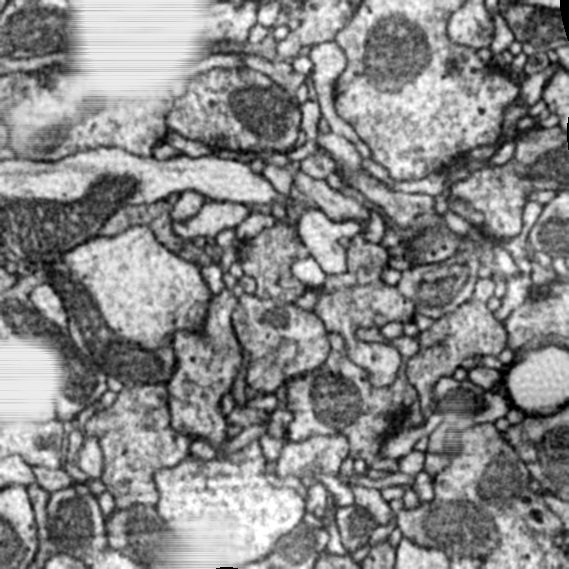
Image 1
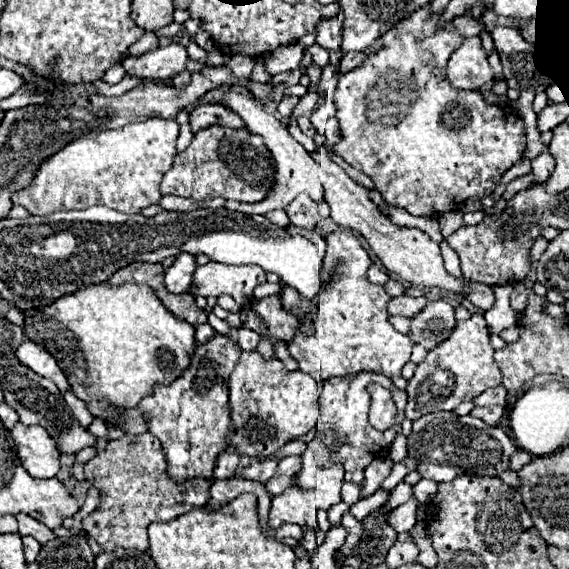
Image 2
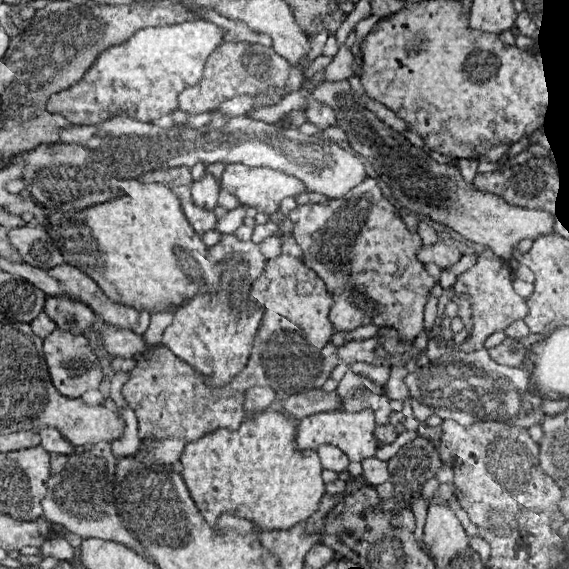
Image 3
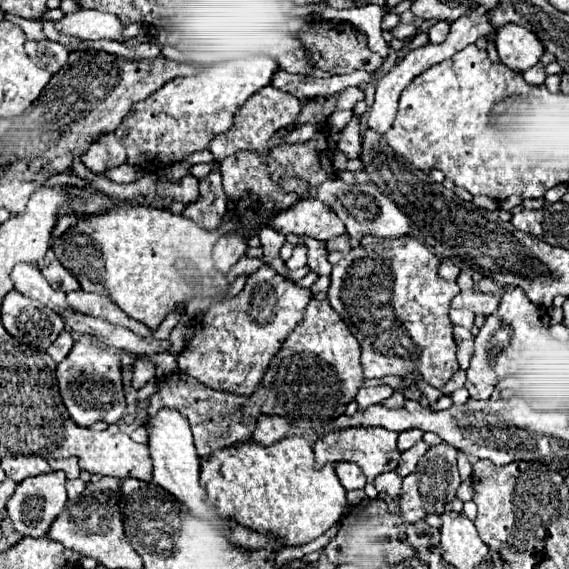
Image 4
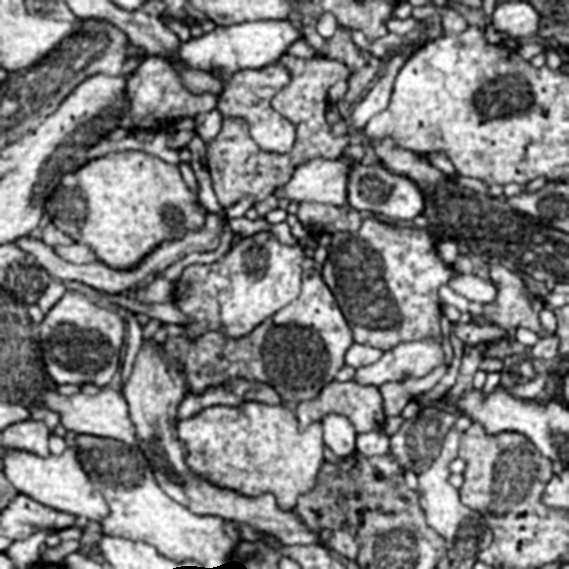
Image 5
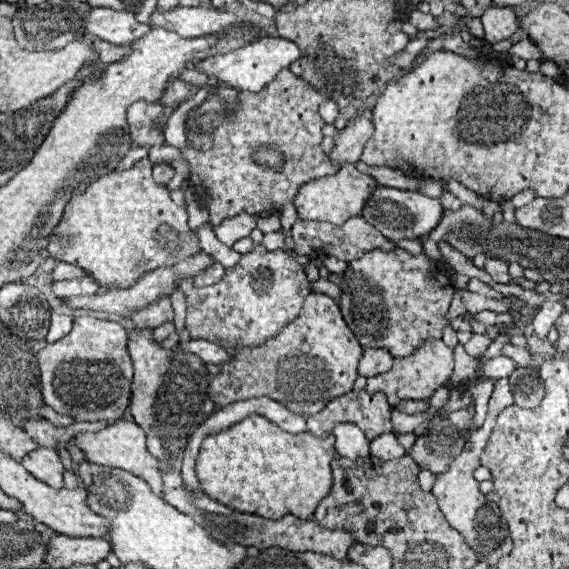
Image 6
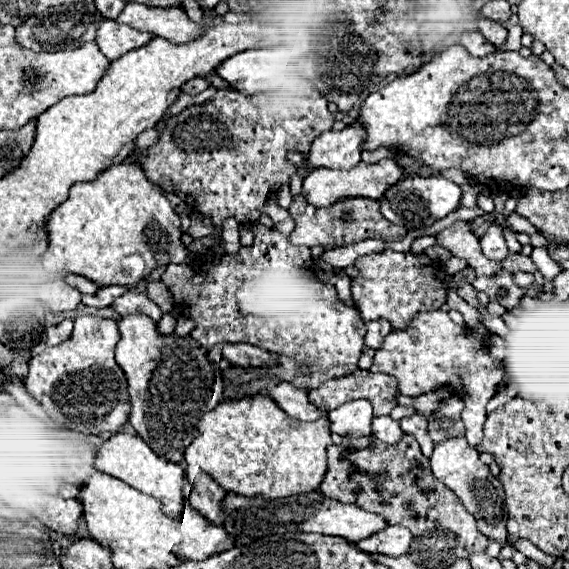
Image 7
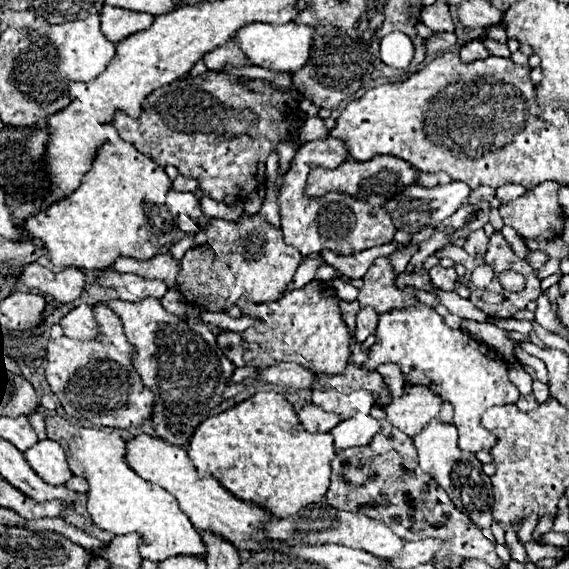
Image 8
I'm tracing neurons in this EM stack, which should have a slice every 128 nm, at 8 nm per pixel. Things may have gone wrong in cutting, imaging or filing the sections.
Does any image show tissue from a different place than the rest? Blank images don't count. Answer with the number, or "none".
none

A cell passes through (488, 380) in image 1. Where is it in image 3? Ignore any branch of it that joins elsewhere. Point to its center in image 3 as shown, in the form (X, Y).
(511, 353)

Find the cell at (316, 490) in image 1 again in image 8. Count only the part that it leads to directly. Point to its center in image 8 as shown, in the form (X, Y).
(356, 432)

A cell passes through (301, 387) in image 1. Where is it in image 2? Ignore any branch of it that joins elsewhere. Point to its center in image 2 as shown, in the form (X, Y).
(345, 405)

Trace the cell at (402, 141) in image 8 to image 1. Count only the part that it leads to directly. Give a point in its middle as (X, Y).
(449, 102)

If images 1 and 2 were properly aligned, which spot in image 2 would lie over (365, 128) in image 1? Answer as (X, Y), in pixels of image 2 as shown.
(364, 169)

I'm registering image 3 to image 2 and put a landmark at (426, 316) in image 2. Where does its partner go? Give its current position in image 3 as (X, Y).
(446, 259)

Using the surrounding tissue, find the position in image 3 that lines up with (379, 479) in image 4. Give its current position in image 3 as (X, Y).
(362, 451)

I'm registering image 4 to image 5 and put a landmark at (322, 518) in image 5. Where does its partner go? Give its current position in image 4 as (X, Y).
(341, 547)

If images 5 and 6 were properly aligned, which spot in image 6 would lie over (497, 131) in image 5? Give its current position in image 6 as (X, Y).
(493, 141)

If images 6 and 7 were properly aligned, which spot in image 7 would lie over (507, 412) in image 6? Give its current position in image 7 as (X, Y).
(510, 401)

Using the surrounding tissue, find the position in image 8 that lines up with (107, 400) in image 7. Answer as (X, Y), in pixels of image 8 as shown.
(117, 396)

